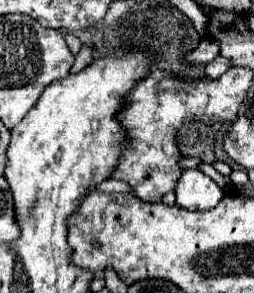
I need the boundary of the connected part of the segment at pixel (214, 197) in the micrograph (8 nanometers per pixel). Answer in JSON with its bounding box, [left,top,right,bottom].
[175,169,223,211]

